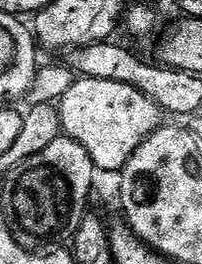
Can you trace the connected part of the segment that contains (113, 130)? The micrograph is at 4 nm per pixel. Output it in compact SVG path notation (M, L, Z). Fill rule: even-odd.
M79 78L58 101L63 131L76 140L89 154L100 173L122 173L129 158L161 126L161 109L141 90L121 82L105 82L97 78Z

